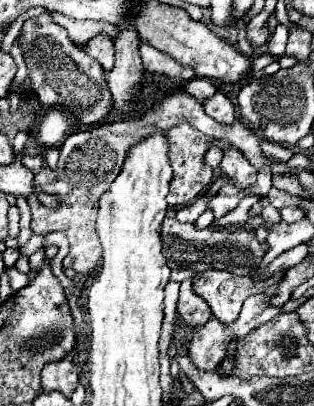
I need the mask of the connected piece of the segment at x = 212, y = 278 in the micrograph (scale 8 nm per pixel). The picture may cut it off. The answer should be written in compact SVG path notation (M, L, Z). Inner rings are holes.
M205 271L193 279L193 291L207 301L213 315L221 323L235 323L241 311L241 305L247 297L261 293L273 281L281 279L285 271L255 283L251 277L239 277L229 271Z

